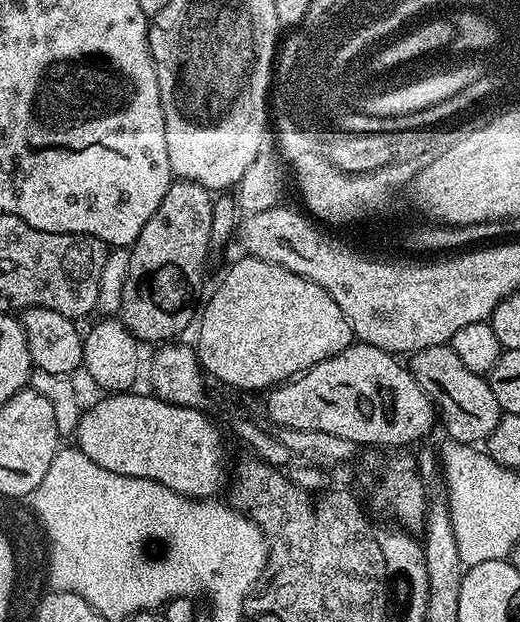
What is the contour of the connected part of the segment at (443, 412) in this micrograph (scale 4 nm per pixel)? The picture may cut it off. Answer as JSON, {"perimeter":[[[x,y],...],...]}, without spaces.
{"perimeter":[[[449,344],[421,349],[409,358],[408,368],[414,374],[416,383],[420,383],[420,387],[434,402],[440,425],[446,428],[445,436],[449,440],[474,445],[485,442],[492,435],[503,417],[503,411],[496,403],[496,395],[492,395],[490,382],[483,374],[468,371],[460,363],[460,355],[456,355]]]}

